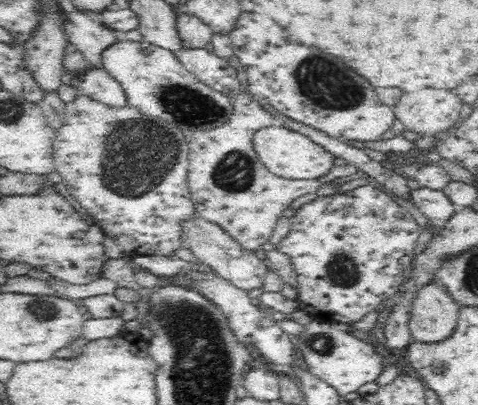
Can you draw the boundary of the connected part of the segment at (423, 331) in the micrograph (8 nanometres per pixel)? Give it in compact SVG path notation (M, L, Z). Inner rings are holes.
M435 283L417 294L409 323L413 343L436 346L456 331L461 307Z

